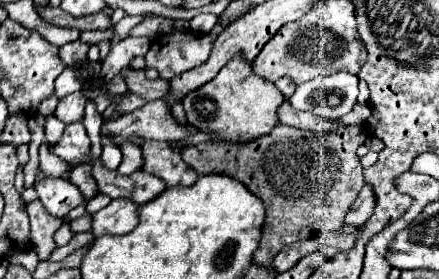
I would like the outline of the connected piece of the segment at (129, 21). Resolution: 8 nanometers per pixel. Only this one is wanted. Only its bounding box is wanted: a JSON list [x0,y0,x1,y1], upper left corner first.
[113,16,143,42]

